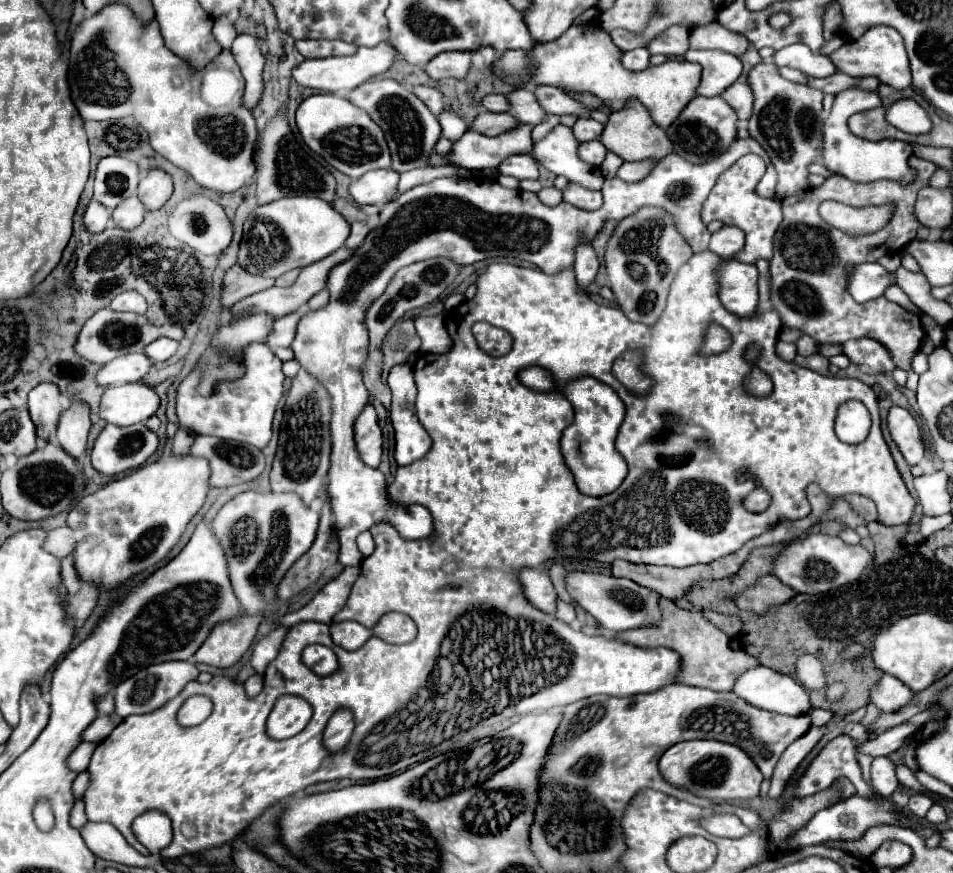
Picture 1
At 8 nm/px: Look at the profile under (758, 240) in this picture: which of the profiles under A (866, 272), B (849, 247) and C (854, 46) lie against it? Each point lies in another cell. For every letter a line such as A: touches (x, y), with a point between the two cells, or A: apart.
A: apart
B: touches (777, 229)
C: apart

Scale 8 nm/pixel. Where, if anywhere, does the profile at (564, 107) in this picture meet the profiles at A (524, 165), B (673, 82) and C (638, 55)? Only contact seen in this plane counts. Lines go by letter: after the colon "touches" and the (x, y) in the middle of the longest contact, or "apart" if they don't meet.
A: apart
B: touches (550, 85)
C: apart

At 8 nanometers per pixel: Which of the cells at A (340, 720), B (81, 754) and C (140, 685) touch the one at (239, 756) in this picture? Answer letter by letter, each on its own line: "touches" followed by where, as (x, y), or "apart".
A: touches (326, 726)
B: touches (91, 757)
C: touches (161, 705)

